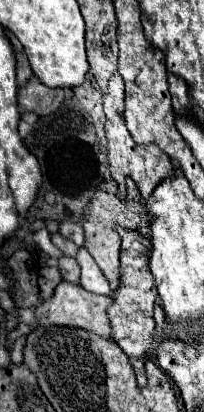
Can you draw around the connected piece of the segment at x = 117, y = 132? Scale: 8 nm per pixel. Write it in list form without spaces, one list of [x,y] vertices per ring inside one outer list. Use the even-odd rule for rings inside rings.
[[[114,72],[108,80],[108,92],[104,94],[104,112],[106,112],[106,140],[108,140],[110,174],[118,182],[120,190],[126,188],[124,178],[130,176],[136,182],[140,196],[146,200],[160,180],[172,176],[174,164],[170,162],[168,154],[164,150],[160,150],[158,146],[138,146],[132,140],[132,136],[130,136],[126,124],[124,124],[124,118],[122,118],[122,112],[124,112],[124,82],[122,82],[122,76],[118,72]]]

